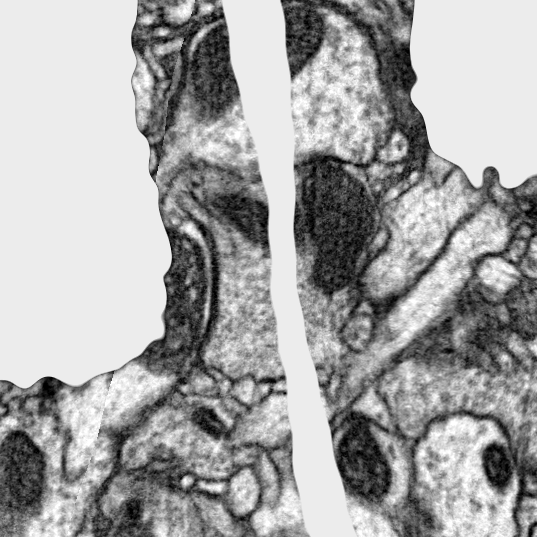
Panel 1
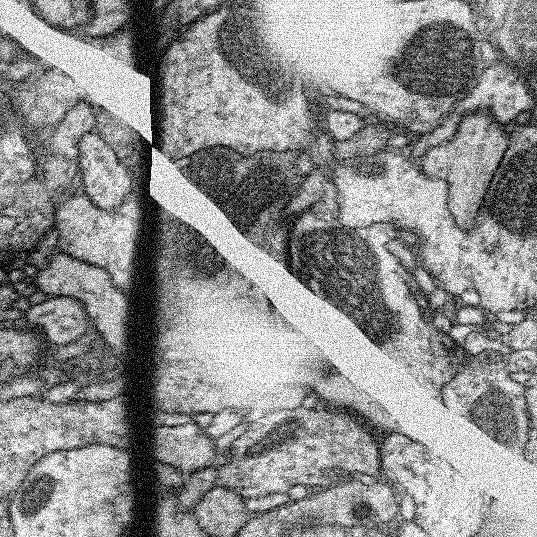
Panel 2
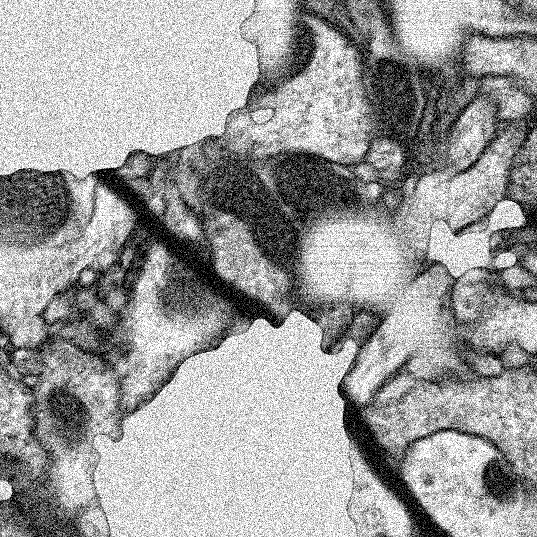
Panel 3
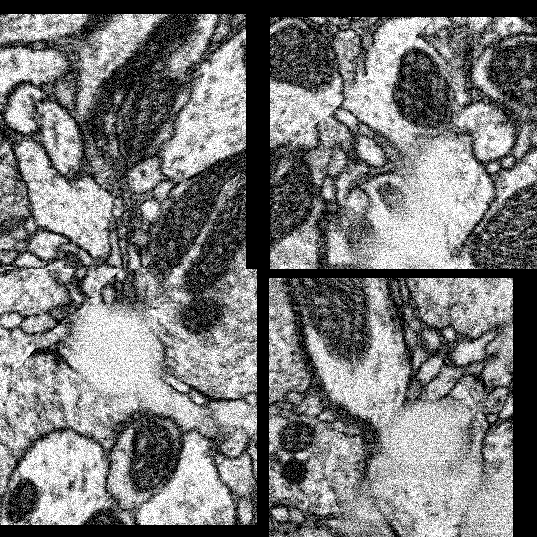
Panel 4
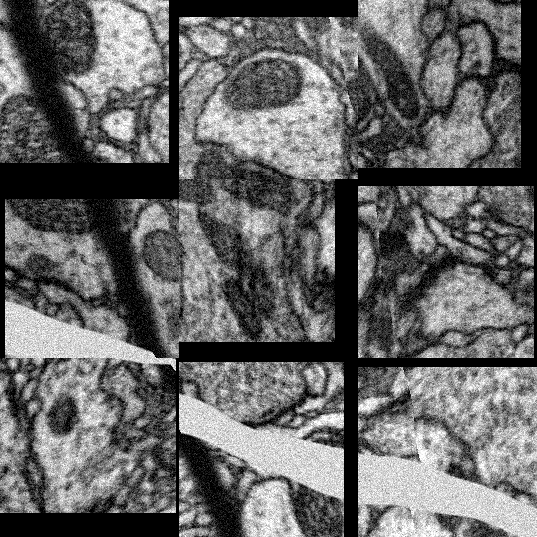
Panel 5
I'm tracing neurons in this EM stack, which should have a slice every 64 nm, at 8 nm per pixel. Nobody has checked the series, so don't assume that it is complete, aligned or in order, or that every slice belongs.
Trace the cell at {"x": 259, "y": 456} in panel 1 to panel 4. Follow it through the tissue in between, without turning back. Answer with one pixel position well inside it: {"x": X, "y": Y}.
{"x": 232, "y": 446}

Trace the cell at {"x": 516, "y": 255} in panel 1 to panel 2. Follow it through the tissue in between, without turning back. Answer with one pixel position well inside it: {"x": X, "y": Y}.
{"x": 25, "y": 290}

